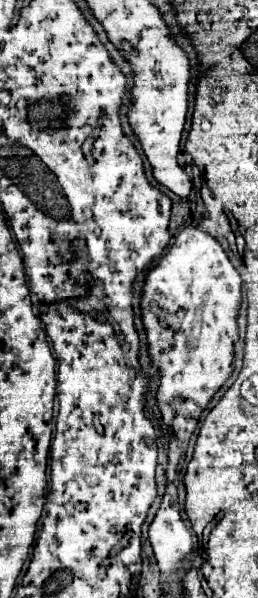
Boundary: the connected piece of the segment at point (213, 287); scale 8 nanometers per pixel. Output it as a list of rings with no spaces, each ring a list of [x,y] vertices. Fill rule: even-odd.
[[[186,226],[176,236],[172,248],[146,274],[140,308],[148,356],[160,374],[156,402],[162,422],[170,430],[166,470],[170,482],[178,476],[182,454],[202,412],[234,372],[234,344],[238,340],[238,310],[242,302],[240,284],[240,274],[222,246],[208,232],[194,226]],[[166,312],[178,322],[176,330],[162,324],[166,322]]]

